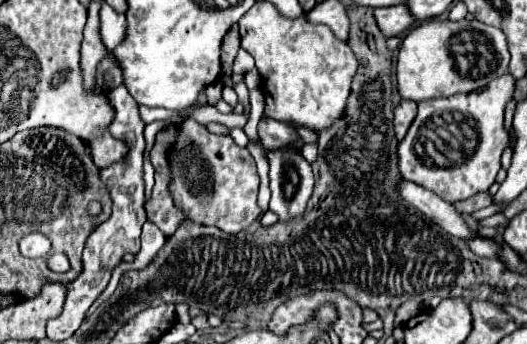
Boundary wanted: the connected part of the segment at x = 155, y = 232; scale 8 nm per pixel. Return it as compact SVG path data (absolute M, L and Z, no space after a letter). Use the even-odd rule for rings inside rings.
M145 222L145 224L143 224L143 232L141 232L141 250L139 250L139 254L135 256L133 262L121 262L114 268L107 288L89 308L86 318L96 310L99 304L105 302L105 300L114 293L118 286L117 282L119 282L124 271L139 270L147 266L153 259L153 256L157 254L157 250L163 246L163 242L165 242L165 234L163 234L153 222Z

